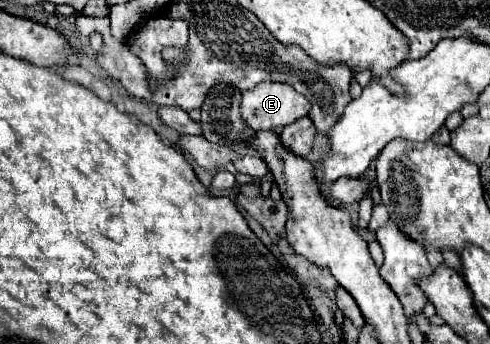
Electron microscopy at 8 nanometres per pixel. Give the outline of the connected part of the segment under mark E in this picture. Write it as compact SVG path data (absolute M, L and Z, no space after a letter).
M264 80L256 88L242 92L242 118L248 122L252 130L274 130L276 126L286 126L290 122L296 122L298 118L308 116L310 112L310 102L306 96L298 94L290 84L282 82L270 82Z

